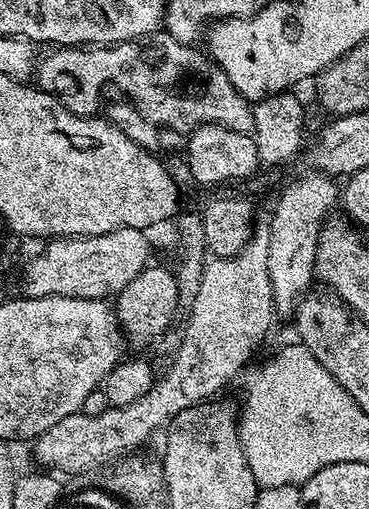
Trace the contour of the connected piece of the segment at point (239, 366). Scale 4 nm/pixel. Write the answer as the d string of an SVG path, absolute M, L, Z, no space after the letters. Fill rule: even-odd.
M260 222L241 252L209 259L202 274L198 298L186 315L188 325L184 328L176 361L168 368L168 376L161 375L152 389L138 398L138 402L130 402L130 406L110 407L104 413L94 414L78 411L62 418L62 422L50 426L46 434L34 441L37 462L60 474L85 472L143 449L140 447L179 412L211 401L215 392L222 391L243 370L252 351L271 330L272 320L277 319L269 258L270 230L267 223Z

